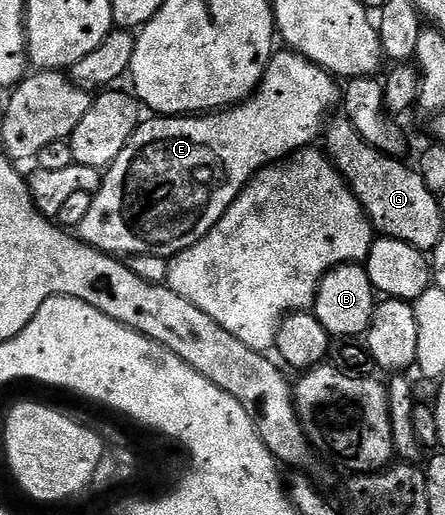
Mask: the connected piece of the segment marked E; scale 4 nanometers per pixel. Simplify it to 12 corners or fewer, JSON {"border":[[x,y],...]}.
{"border":[[277,52],[255,93],[141,120],[80,240],[175,258],[309,148],[337,78]]}

